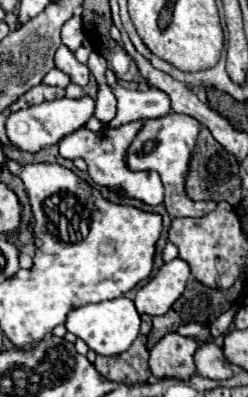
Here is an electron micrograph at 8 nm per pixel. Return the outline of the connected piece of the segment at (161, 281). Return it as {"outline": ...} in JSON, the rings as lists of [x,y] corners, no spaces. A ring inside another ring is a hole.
{"outline":[[[180,258],[164,264],[160,272],[138,290],[134,304],[138,314],[162,316],[180,298],[190,278],[190,268]]]}

